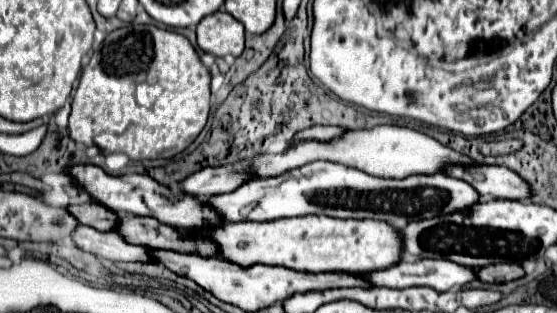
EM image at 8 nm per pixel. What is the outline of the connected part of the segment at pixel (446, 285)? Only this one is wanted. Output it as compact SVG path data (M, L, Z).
M405 254L402 259L401 263L389 267L385 271L369 273L363 277L369 277L369 281L373 281L375 287L405 289L405 287L425 285L435 291L449 291L453 287L459 289L459 287L465 287L467 283L477 279L477 269L463 267L453 261L424 259L421 256L410 254Z

